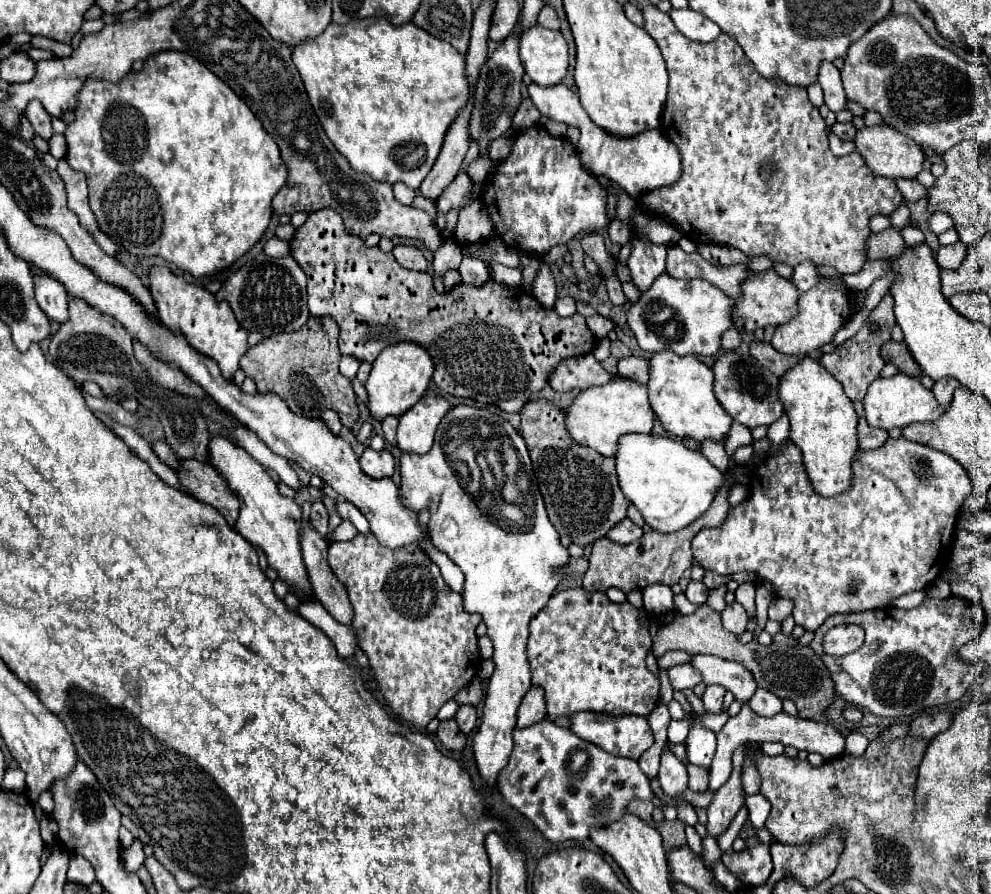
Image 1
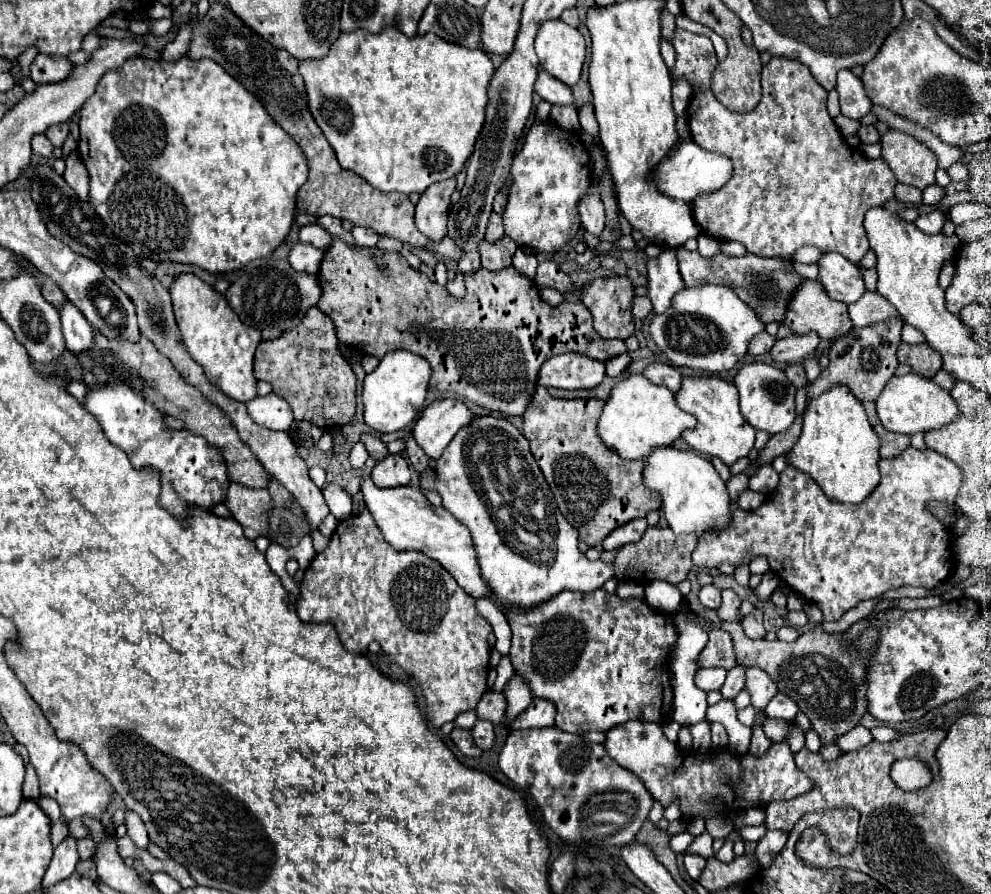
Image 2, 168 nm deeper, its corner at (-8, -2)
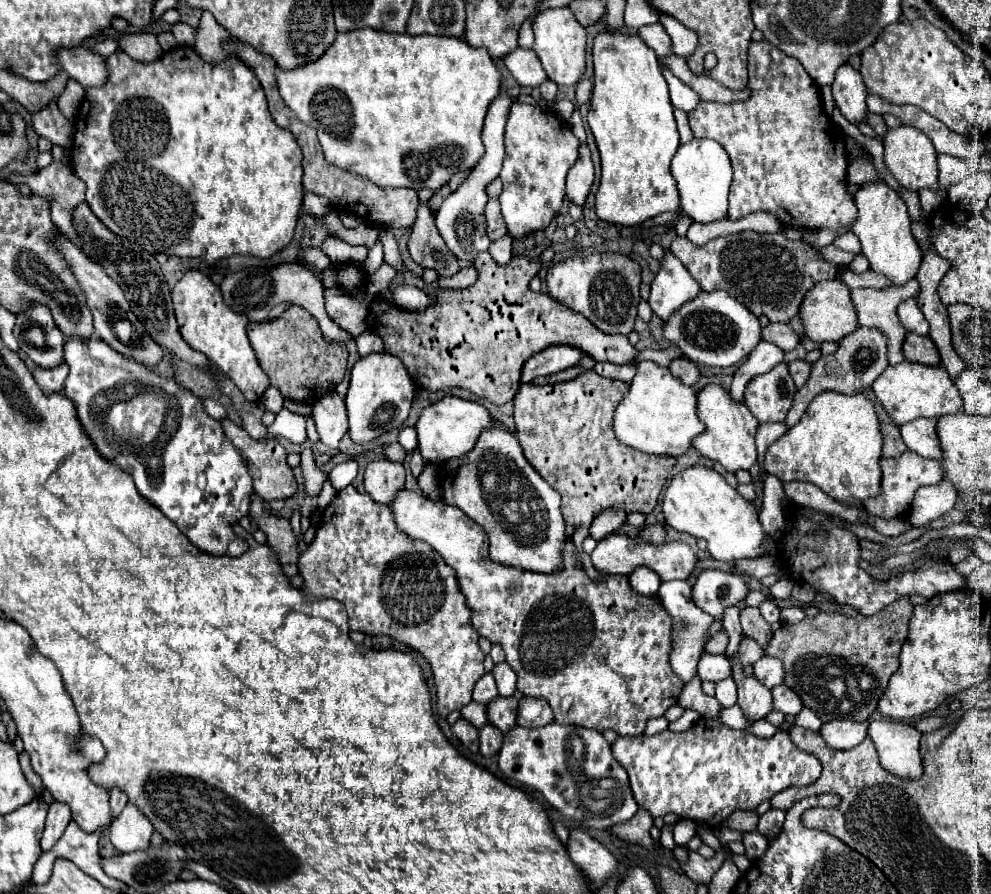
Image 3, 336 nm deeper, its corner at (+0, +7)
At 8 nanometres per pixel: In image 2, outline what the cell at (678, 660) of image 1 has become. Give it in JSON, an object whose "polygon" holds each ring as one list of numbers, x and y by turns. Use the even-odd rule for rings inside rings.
{"polygon":[[712,629,710,641,700,653,700,667,724,667,732,669,736,665,732,637,724,629]]}

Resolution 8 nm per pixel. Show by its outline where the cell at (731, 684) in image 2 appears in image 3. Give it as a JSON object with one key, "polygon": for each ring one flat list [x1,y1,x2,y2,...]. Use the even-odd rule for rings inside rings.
{"polygon":[[744,636,742,638,742,642,740,642,740,648,738,648,738,652,736,652,736,660,740,660,740,664,742,666,746,666,746,664,754,664,756,660,760,660,764,656,764,652,762,652,762,648,760,648,760,644,756,642,756,640,752,640,752,638,748,638,748,636]]}

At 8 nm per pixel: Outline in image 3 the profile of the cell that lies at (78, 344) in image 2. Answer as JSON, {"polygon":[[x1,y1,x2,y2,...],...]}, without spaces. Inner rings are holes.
{"polygon":[[66,338,64,362,70,366,64,396,74,400,78,418,98,452,132,474,138,492,158,506,194,546,212,554,240,556,246,550,246,542,234,536,232,524,248,514,250,494,254,492,252,478,244,458,224,436,218,420,204,412,200,398,182,388,176,380,164,380,154,372,148,372,136,360,118,354,100,338,84,342]]}

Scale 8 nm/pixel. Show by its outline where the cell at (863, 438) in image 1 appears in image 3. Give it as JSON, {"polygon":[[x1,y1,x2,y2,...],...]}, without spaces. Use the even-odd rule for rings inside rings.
{"polygon":[[882,424,882,436,884,436,884,444,882,444,882,458,894,458,906,452,906,444,900,436,900,428,896,424]]}

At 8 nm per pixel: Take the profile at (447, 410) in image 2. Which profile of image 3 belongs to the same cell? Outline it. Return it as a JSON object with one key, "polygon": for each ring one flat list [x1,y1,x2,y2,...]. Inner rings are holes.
{"polygon":[[446,394,442,400,426,406,420,414,420,418,416,422,418,450,424,456,424,460,430,464,438,464,438,462,444,462,448,458,458,458,474,448,480,432,490,422,492,422,492,418,482,404]]}

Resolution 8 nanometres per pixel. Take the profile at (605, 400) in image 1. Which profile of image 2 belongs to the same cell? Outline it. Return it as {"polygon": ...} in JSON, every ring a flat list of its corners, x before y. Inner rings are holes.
{"polygon":[[626,373,626,379,612,389,598,421,600,437,624,459,642,459,658,447,672,447,686,429,694,427,696,417,678,407,674,393,666,385,656,385,644,375,630,373]]}

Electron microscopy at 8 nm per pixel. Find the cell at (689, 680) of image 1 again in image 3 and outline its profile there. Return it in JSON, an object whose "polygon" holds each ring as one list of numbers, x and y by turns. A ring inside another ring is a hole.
{"polygon":[[704,654,698,662,698,676,700,680,708,680,708,682,720,682,724,678,728,678,732,674,730,670,730,662,724,654,720,656,712,656,712,654]]}

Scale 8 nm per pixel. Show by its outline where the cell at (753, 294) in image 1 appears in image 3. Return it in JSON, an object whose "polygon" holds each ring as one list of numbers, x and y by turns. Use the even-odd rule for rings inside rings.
{"polygon":[[822,280,820,284,816,284,812,290,808,290,806,298,800,304,800,322,804,328,804,336,812,342,838,342,844,336,848,336,858,324,856,324,856,312,850,300,850,290,840,284,840,280]]}

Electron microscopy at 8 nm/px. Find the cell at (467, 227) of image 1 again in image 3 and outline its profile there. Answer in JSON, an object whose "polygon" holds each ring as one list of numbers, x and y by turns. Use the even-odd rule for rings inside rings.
{"polygon":[[488,200,486,204,486,222,488,222,488,238,490,240,498,240,500,236,506,234,506,226,500,214,500,204,498,200]]}

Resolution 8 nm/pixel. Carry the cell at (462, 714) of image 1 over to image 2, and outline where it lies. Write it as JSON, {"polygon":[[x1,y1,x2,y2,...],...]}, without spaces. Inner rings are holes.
{"polygon":[[476,721,474,729,472,729,474,741,482,751,488,751,494,745,494,725,490,721]]}

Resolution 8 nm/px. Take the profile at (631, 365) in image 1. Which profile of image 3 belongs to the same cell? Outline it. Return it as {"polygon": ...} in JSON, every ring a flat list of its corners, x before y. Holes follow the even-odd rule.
{"polygon":[[676,358,676,360,672,360,670,366,668,366,668,370,670,370,676,378,680,378,682,384,688,384,688,386,694,386,696,380,698,380,698,376,700,376,696,364,690,362,688,358]]}

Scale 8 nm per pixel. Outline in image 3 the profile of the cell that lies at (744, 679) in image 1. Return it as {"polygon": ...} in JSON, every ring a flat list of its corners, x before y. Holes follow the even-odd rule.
{"polygon":[[764,656,754,664,754,674,756,674,756,680,760,680,760,684,764,684,766,688,774,688,784,680,782,662,770,656]]}

